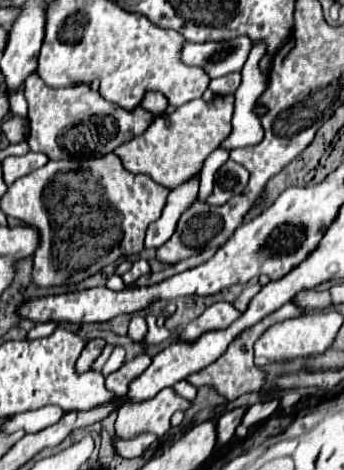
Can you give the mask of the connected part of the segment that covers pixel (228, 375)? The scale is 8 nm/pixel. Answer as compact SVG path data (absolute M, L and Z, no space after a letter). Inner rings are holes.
M286 303L286 305L282 305L280 309L272 311L272 313L266 315L262 321L258 321L256 325L244 329L244 331L230 343L230 347L226 349L226 353L224 353L218 361L214 361L212 365L204 367L204 371L198 371L198 373L188 375L186 381L188 381L188 383L194 383L196 389L208 385L208 387L212 387L218 395L222 395L222 397L228 399L228 401L238 399L240 395L250 393L250 391L260 391L262 385L266 383L266 373L260 371L260 369L256 367L256 363L254 363L254 349L252 349L254 341L260 337L260 333L262 333L266 327L270 327L270 325L274 325L274 323L278 323L278 321L290 319L290 317L294 317L294 315L300 315L300 313L302 313L302 311L300 311L294 303ZM250 341L252 341L252 343L250 343Z

